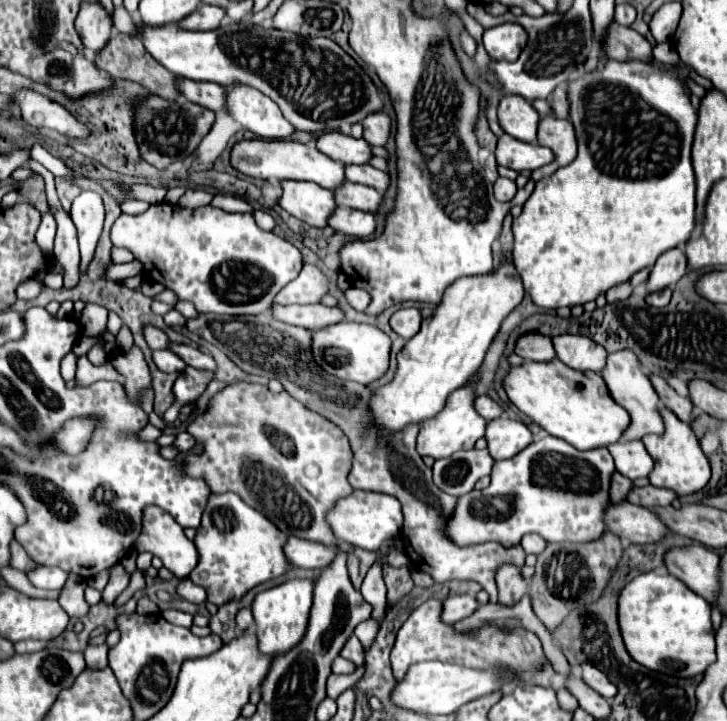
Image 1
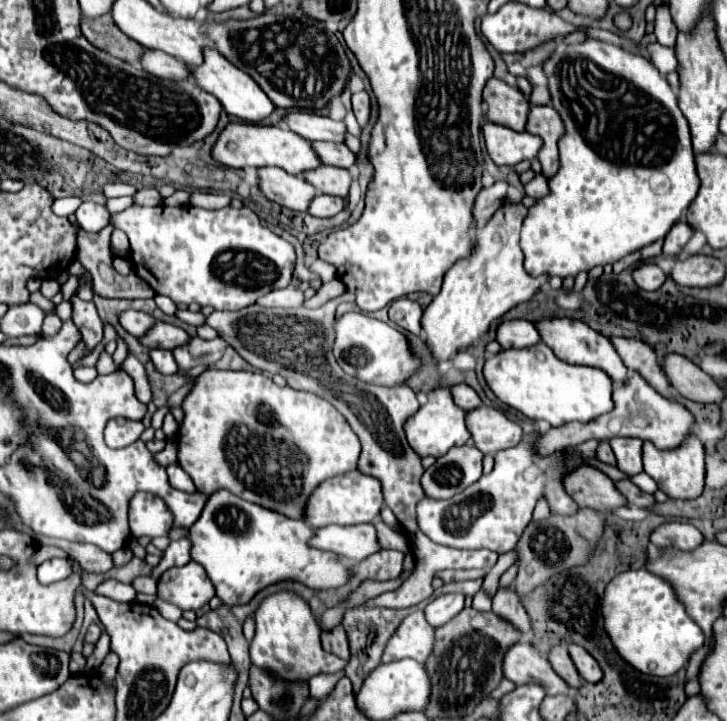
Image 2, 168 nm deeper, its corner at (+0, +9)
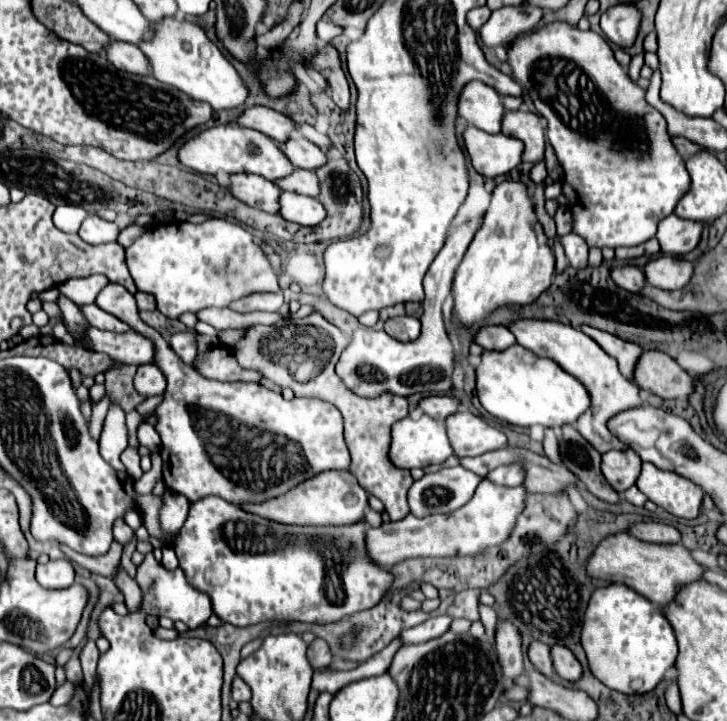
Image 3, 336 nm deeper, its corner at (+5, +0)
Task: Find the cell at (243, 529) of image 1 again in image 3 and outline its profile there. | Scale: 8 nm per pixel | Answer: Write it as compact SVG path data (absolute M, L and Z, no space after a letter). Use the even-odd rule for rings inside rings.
M207 496L199 502L193 502L189 508L189 516L179 532L177 544L173 546L175 552L179 554L179 566L185 570L187 580L201 592L205 592L211 598L213 604L213 612L223 620L229 622L233 626L249 626L249 624L259 624L265 620L299 620L299 622L317 622L317 624L327 624L327 622L337 622L353 612L365 610L365 608L373 608L373 604L377 604L383 596L383 592L389 588L391 584L391 574L379 566L375 566L367 554L365 554L365 524L353 524L353 526L339 526L339 528L319 528L319 526L285 526L285 524L277 524L273 520L255 516L251 512L245 512L243 508L229 504L227 500L219 498L219 496Z

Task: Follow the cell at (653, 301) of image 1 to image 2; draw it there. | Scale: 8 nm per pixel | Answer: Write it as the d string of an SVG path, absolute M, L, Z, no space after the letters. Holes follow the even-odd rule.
M642 263L642 265L638 265L632 271L632 277L634 277L634 283L640 289L644 289L644 291L656 291L664 283L664 279L666 279L664 271L658 265L654 265L654 263Z

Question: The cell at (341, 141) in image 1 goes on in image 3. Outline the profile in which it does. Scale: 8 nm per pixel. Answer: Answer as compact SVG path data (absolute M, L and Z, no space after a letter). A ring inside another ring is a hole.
M265 106L247 108L239 118L239 126L259 130L259 132L267 134L269 138L273 138L279 146L283 146L287 142L287 138L297 134L297 122L293 122L289 116L275 112L271 108L265 108Z

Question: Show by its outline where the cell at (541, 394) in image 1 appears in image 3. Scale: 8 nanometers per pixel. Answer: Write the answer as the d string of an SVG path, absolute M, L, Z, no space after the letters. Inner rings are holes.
M519 344L503 350L503 352L487 352L487 350L483 352L481 364L477 366L477 396L479 396L481 406L489 414L493 414L495 418L499 418L503 422L523 426L523 428L529 428L533 424L541 424L545 428L575 424L579 420L579 416L583 412L587 412L587 408L591 404L591 396L589 396L587 388L577 378L573 378L571 374L561 370L553 360L541 358Z

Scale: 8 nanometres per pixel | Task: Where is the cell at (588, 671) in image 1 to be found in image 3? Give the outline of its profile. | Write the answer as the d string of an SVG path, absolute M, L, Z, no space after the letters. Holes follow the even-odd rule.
M553 646L553 648L551 648L551 656L553 656L555 672L557 672L563 680L575 682L575 680L579 680L579 676L583 676L581 664L579 664L579 660L573 656L573 652L571 652L569 648Z

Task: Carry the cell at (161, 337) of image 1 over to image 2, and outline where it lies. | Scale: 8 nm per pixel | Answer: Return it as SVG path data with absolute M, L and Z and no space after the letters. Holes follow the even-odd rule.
M128 309L128 311L122 311L118 315L118 321L130 335L140 337L140 335L144 335L144 331L148 331L148 327L152 327L152 323L156 319L152 315L148 315L148 313L144 313L144 311Z

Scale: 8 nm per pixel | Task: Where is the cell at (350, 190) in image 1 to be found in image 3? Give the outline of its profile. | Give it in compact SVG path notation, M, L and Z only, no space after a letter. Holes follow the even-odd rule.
M295 170L291 176L277 180L277 184L281 190L287 192L295 192L311 198L319 196L319 178L311 170Z

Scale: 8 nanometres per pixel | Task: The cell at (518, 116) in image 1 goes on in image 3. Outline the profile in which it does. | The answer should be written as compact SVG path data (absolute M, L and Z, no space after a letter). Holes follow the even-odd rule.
M471 82L463 88L459 98L459 116L479 130L499 134L505 106L501 94L483 82Z

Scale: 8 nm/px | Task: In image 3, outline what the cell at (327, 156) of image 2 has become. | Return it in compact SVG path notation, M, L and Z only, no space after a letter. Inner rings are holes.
M303 136L289 138L287 144L281 146L281 150L297 168L319 170L319 166L327 164L327 154L319 146L315 146L313 142L305 140Z

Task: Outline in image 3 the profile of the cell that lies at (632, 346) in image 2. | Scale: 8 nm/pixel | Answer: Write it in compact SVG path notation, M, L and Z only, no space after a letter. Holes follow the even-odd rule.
M583 328L583 332L587 336L591 336L609 356L613 356L619 364L621 374L627 380L633 380L635 374L635 364L639 362L639 354L643 354L643 348L639 348L637 344L631 344L627 340L619 340L617 336L611 336L607 332L599 332L597 328Z

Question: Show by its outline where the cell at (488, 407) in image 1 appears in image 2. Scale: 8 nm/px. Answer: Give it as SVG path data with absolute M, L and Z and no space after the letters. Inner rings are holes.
M460 383L460 385L452 385L450 391L452 391L452 399L454 399L454 403L456 403L460 409L464 409L464 411L472 411L472 409L480 407L480 397L476 395L476 391L474 391L470 385L464 385L464 383Z

